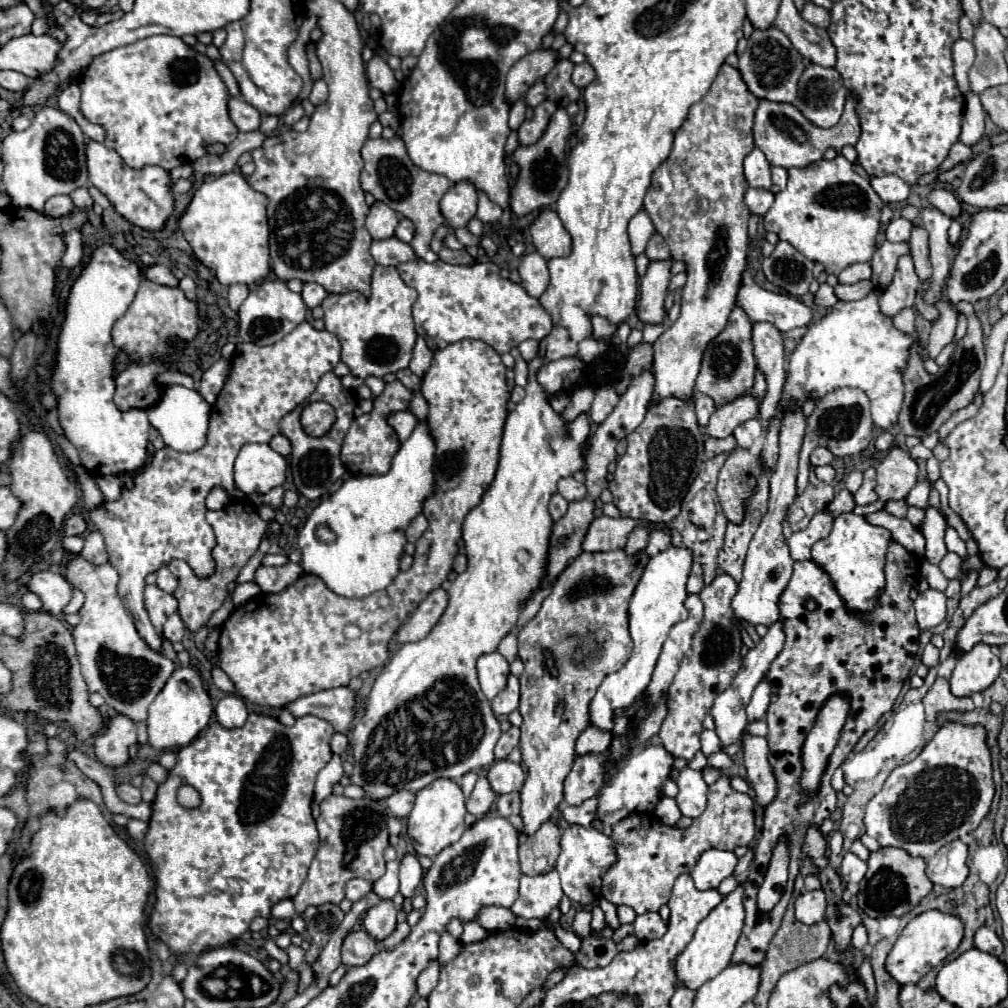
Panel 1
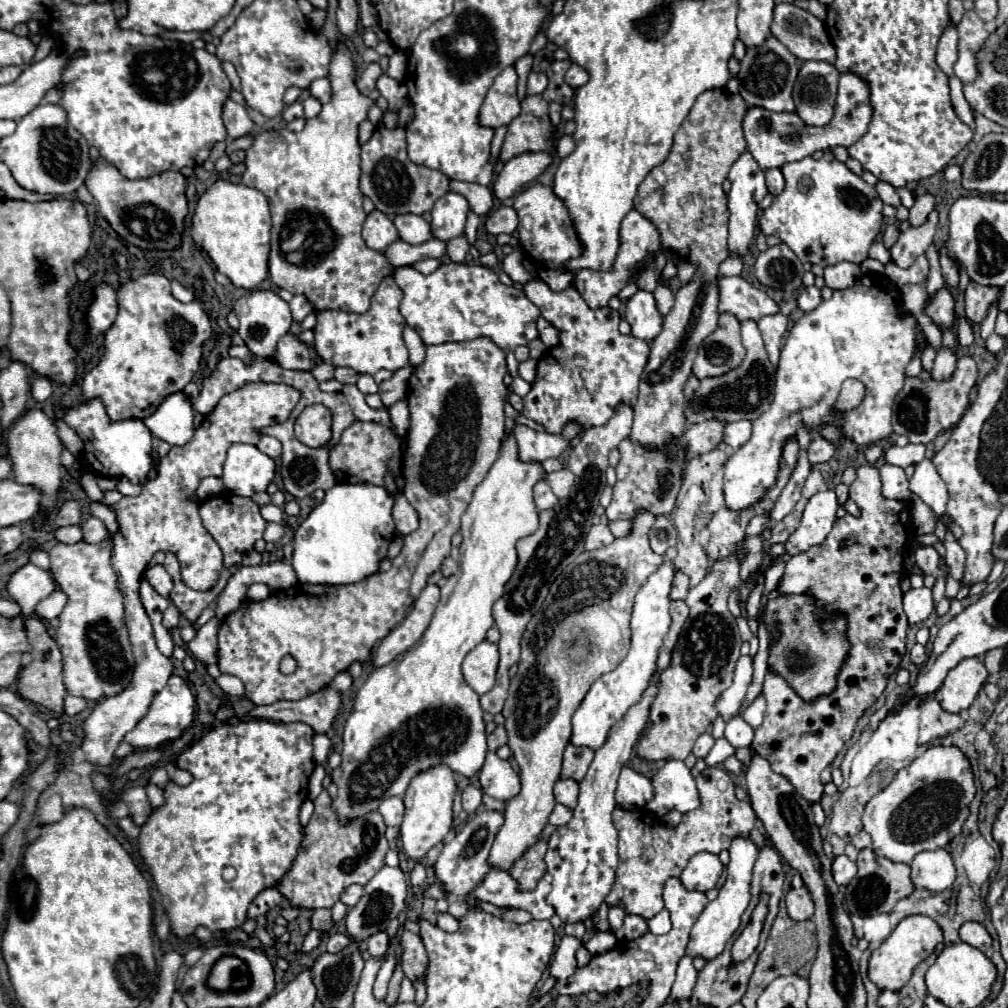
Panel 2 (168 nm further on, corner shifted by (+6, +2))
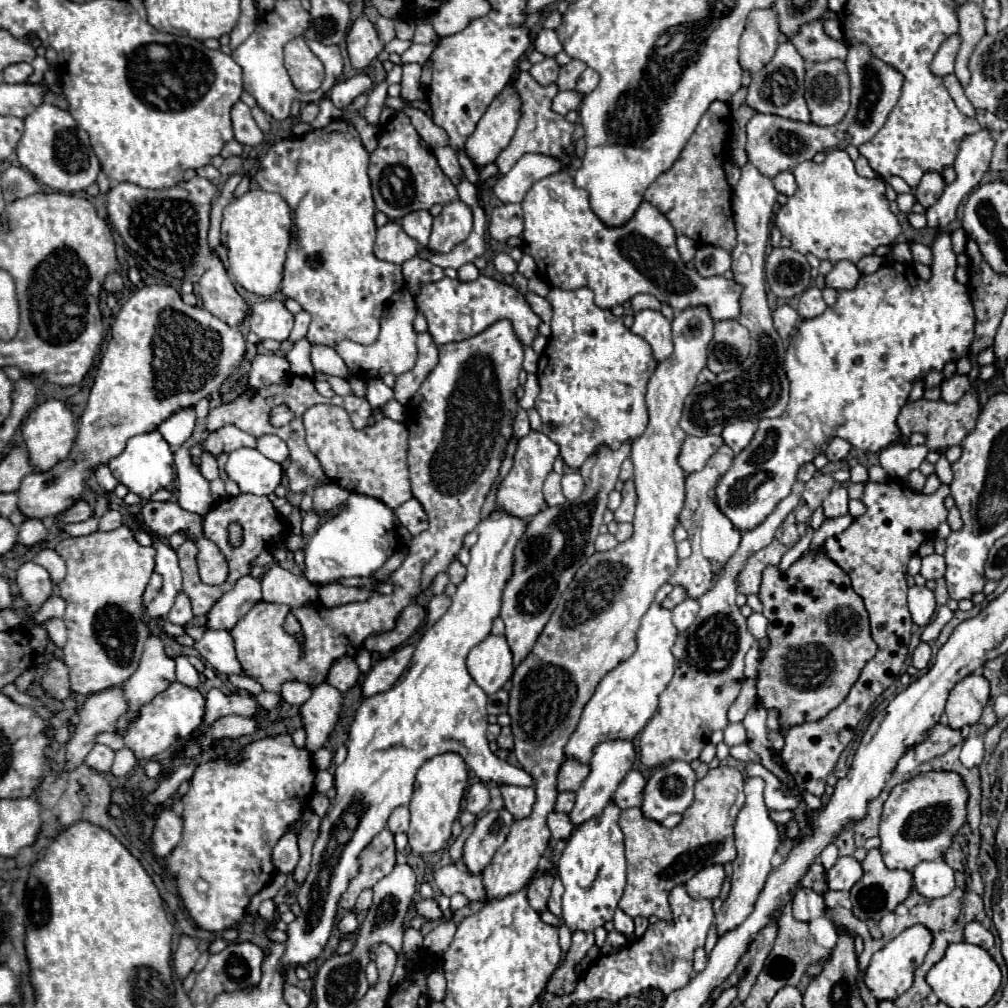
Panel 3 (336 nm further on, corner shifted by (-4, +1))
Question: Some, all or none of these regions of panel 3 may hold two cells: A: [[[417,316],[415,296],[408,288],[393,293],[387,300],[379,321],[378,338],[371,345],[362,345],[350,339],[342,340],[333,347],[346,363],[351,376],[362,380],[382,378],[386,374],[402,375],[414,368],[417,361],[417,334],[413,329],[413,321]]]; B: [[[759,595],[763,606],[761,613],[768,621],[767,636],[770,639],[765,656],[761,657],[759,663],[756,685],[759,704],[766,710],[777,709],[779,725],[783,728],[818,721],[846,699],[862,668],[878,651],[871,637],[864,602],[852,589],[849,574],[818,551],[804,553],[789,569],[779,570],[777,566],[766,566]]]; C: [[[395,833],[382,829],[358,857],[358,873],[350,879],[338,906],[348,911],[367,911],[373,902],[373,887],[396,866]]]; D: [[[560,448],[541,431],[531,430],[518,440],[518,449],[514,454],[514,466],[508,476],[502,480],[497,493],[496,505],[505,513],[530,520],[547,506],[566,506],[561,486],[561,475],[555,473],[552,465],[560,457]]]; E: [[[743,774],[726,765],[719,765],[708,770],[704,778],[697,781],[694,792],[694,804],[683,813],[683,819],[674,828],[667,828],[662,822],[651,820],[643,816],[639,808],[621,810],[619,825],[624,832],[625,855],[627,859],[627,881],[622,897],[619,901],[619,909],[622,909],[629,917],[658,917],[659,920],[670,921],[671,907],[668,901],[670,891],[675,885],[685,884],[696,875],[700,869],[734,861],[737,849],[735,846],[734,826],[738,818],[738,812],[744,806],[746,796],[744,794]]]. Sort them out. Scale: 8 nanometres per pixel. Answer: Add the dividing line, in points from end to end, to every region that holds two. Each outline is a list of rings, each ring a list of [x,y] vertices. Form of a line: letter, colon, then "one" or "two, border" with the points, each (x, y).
A: one
B: one
C: two, border (372, 888), (366, 887), (357, 895), (354, 910)
D: two, border (552, 471), (543, 480), (541, 488), (543, 500), (547, 505)
E: one

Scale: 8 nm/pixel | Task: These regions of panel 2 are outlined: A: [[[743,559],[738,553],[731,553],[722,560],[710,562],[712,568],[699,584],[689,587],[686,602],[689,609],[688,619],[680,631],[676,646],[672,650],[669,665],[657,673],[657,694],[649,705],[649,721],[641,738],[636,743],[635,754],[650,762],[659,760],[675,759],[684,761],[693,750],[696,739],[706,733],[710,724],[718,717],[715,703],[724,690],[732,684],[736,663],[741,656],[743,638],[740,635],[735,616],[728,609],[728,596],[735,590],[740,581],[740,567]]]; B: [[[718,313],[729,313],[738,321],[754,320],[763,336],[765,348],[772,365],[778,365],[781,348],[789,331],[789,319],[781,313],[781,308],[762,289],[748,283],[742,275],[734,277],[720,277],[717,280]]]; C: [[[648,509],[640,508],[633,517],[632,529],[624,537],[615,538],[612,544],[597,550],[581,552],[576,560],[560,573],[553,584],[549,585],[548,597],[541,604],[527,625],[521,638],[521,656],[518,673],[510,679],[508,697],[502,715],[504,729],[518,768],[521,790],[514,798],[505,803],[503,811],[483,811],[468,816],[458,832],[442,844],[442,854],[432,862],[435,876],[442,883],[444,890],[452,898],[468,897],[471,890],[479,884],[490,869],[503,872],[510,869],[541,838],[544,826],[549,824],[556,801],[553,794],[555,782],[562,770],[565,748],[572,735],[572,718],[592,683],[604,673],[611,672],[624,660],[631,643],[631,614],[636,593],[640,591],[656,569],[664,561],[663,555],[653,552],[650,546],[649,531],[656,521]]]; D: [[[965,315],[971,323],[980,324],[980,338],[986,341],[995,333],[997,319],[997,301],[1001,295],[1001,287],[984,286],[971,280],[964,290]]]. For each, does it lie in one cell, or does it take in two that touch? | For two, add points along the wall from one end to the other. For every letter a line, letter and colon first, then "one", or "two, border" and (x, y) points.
A: one
B: two, border (780, 312), (772, 312), (756, 320)
C: two, border (502, 812), (504, 820), (495, 833), (487, 856), (487, 863), (491, 868)
D: two, border (996, 303), (993, 303), (988, 308), (981, 324)

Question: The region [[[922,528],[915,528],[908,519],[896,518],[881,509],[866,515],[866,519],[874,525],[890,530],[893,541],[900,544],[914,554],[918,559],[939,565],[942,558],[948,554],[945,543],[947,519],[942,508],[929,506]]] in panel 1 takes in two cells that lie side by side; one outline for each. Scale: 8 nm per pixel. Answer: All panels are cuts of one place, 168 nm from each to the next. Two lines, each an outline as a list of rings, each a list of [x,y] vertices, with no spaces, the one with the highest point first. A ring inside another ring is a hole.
[[[929,506],[925,511],[924,524],[919,528],[926,540],[924,560],[939,565],[942,558],[948,554],[945,543],[947,519],[942,513],[942,508]]]
[[[881,509],[881,511],[868,513],[866,519],[869,519],[869,522],[874,525],[890,530],[893,541],[904,546],[918,559],[925,559],[926,540],[922,531],[912,526],[906,517],[896,518],[896,516],[892,516],[892,514],[888,514],[888,512]]]

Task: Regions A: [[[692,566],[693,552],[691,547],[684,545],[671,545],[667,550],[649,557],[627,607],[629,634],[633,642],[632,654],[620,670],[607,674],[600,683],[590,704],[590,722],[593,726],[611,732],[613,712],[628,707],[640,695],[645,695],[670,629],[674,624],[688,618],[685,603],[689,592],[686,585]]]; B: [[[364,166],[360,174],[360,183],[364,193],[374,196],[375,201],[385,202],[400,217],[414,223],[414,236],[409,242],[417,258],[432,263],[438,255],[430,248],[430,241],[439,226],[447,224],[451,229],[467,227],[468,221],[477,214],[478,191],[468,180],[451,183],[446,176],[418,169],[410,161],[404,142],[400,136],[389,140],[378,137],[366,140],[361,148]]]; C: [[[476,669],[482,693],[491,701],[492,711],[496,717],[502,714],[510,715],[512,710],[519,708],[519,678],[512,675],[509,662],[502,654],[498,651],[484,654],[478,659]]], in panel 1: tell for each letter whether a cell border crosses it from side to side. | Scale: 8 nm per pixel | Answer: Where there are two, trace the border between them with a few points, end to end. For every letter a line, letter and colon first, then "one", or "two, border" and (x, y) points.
A: one
B: two, border (452, 184), (445, 191), (439, 202), (439, 211), (446, 223)
C: two, border (511, 673), (507, 677), (505, 687), (491, 701)

